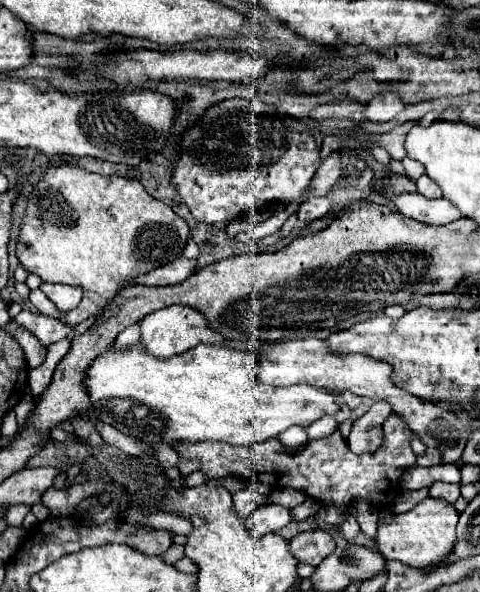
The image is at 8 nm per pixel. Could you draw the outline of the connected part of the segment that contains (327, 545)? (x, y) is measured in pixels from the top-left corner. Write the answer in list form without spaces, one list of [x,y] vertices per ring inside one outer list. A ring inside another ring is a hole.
[[[323,529],[305,531],[291,539],[293,557],[309,565],[319,565],[329,553],[333,553],[333,549],[335,549],[335,541]]]

